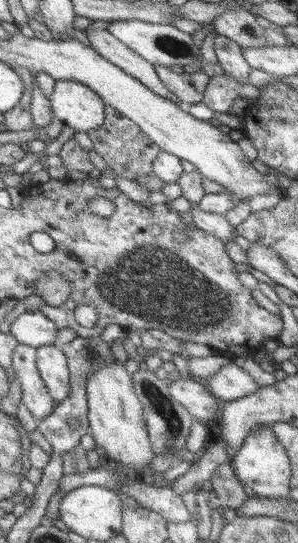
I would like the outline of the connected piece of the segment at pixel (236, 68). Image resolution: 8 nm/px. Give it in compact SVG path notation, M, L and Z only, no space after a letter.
M218 33L211 55L222 65L223 72L234 76L245 85L250 84L249 80L254 68L247 60L244 48L238 42Z

